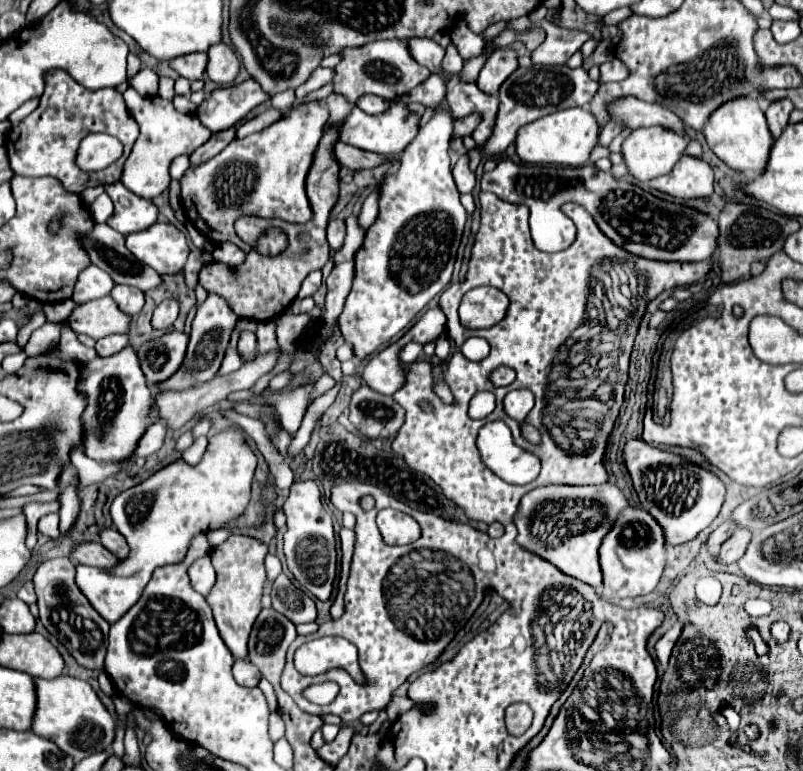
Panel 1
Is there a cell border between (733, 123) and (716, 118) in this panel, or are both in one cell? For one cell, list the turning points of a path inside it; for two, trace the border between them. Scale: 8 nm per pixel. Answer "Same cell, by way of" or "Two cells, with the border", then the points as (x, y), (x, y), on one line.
Same cell, by way of (724, 123)

